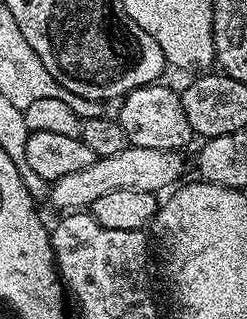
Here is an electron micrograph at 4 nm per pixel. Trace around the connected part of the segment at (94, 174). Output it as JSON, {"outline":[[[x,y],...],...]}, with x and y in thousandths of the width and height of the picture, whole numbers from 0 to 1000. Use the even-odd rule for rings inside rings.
{"outline":[[[522,458],[466,492],[381,495],[352,530],[271,542],[271,555],[211,564],[194,633],[235,649],[235,665],[291,668],[372,652],[397,618],[453,605],[466,592],[547,592],[563,605],[652,605],[664,586],[696,589],[717,558],[749,536],[749,498],[733,473],[660,467],[563,467]],[[704,571],[704,574],[700,574]],[[700,574],[700,577],[696,577]]]}

